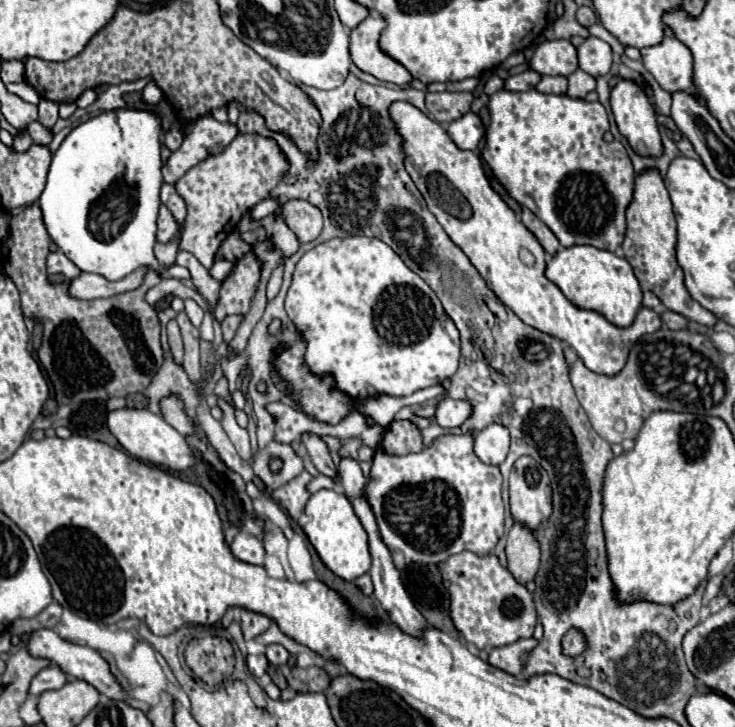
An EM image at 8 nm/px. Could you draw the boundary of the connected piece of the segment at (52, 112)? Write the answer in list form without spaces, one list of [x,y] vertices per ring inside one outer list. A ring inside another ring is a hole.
[[[42,99],[42,101],[38,103],[38,109],[40,109],[40,117],[38,117],[38,121],[40,121],[44,127],[52,129],[54,123],[58,121],[58,103],[48,101],[48,99]]]

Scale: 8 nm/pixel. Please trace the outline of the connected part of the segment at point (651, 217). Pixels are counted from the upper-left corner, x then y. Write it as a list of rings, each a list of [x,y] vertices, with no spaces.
[[[644,169],[634,179],[634,197],[626,209],[626,237],[622,243],[624,257],[632,265],[634,275],[642,289],[652,291],[670,311],[712,327],[716,323],[716,317],[710,311],[706,311],[700,303],[696,303],[684,287],[684,275],[676,263],[674,247],[676,247],[676,221],[668,191],[662,183],[658,169]]]

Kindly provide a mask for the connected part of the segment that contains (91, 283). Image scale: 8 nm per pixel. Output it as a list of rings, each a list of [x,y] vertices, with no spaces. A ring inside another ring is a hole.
[[[146,267],[136,269],[122,281],[114,281],[114,283],[110,283],[104,277],[94,275],[94,273],[80,273],[76,279],[68,281],[68,295],[76,297],[76,299],[98,299],[98,297],[112,297],[112,295],[128,291],[128,289],[136,289],[136,285],[140,285],[140,281],[144,277],[144,269]]]

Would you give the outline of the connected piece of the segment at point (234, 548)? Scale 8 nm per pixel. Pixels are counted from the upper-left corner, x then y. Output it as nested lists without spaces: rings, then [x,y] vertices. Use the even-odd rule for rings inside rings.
[[[240,531],[234,537],[234,541],[230,545],[230,551],[238,561],[244,561],[244,563],[250,563],[250,565],[262,565],[264,563],[262,541],[254,535],[246,535],[244,531]]]

